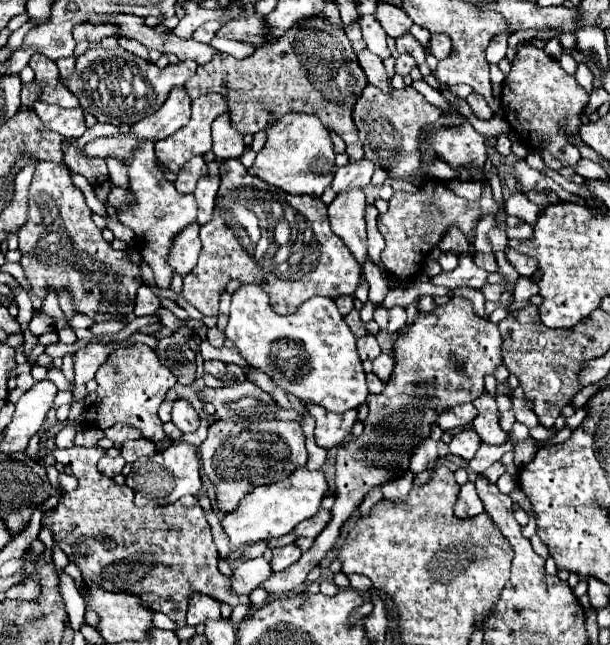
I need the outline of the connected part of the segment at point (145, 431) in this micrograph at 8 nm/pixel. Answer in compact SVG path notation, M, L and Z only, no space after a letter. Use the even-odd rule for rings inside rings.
M135 344L131 348L115 350L109 360L97 370L95 380L99 382L97 402L87 410L87 420L93 426L105 430L109 426L115 426L117 422L123 422L137 428L141 436L151 440L157 448L171 444L171 438L165 434L157 410L167 392L177 384L177 378L157 360L157 354L149 346Z

